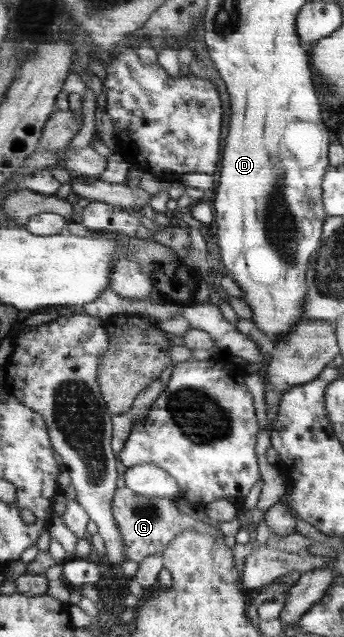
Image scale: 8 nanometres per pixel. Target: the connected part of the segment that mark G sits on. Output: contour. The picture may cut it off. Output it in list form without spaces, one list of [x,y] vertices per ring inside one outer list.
[[[127,485],[116,491],[113,498],[114,517],[123,538],[125,556],[130,562],[141,563],[147,556],[162,555],[172,539],[186,529],[197,529],[197,531],[208,533],[217,537],[222,533],[218,529],[202,522],[200,518],[194,520],[178,510],[176,499],[172,498],[148,498],[138,496]]]

